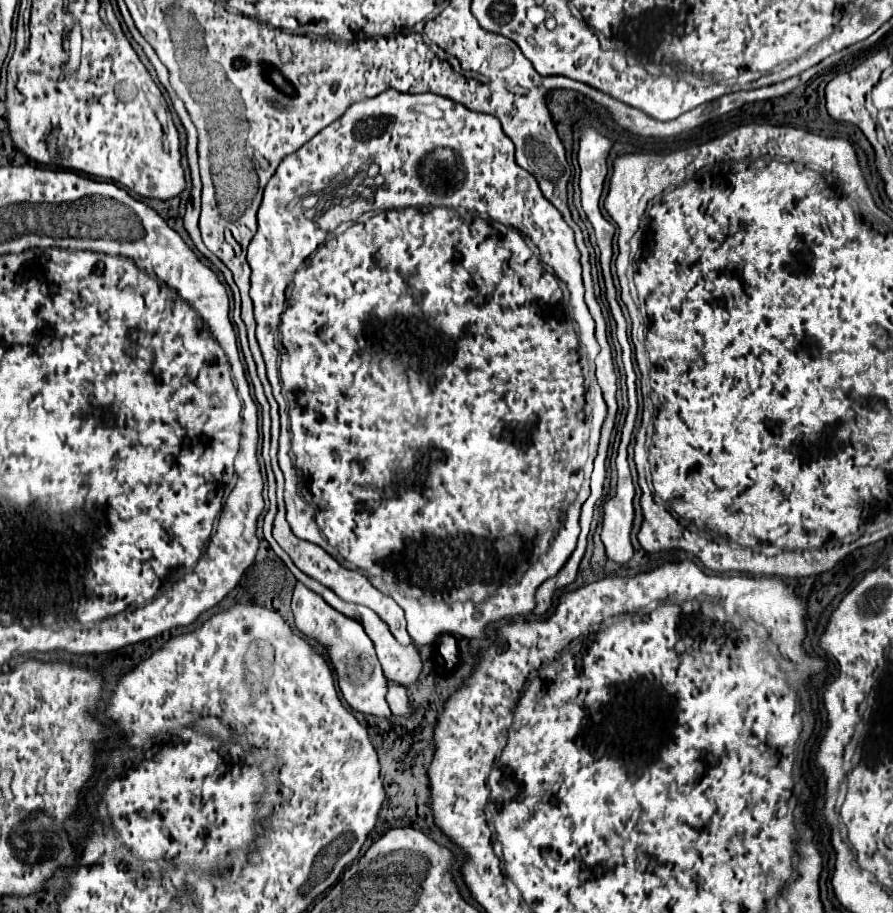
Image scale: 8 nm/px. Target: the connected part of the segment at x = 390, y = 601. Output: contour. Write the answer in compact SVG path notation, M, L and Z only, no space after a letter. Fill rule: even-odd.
M279 499L279 513L277 513L277 517L275 517L273 537L275 537L275 541L281 545L281 549L293 559L293 563L295 563L305 575L309 575L309 577L317 579L319 583L323 583L325 587L333 589L341 599L345 599L345 601L349 601L349 603L361 603L361 605L373 609L373 611L389 625L391 633L395 635L395 639L397 639L401 645L409 645L409 643L411 643L411 637L409 637L409 633L405 631L403 609L395 603L395 599L389 597L389 595L385 595L385 593L381 593L379 589L375 589L375 587L371 585L371 581L369 581L363 573L339 565L325 549L321 549L321 547L317 547L317 545L313 545L313 543L305 543L305 541L301 541L301 539L297 539L297 537L293 535L293 531L289 531L289 523L287 523L287 519L285 519L285 505L281 503L281 499Z

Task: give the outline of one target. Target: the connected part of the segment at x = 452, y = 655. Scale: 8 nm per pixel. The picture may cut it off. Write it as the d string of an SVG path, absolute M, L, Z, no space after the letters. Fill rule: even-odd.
M441 635L441 639L437 639L435 645L441 645L439 653L443 655L445 659L445 669L453 669L457 665L457 645L455 645L455 639L451 635Z

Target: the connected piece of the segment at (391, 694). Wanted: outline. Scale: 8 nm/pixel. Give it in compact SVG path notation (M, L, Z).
M387 681L387 687L389 687L389 691L387 691L387 703L389 703L391 713L393 715L407 715L407 713L411 713L405 687L397 687L395 683L389 683L389 681Z

